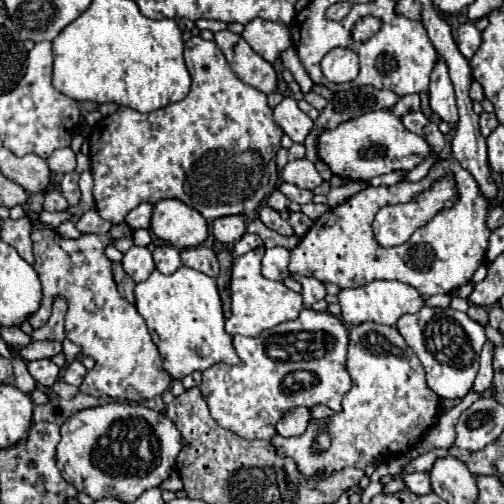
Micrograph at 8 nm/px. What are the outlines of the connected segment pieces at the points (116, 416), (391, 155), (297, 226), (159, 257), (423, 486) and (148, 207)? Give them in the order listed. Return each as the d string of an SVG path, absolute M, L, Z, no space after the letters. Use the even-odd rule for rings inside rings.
M104 404L88 410L80 410L70 416L60 428L62 440L56 448L56 460L62 476L76 486L78 492L88 494L94 500L102 500L104 496L116 496L118 500L132 502L144 490L160 486L172 472L174 460L182 450L180 432L172 420L164 414L150 410L146 406L130 406L130 404Z
M388 110L366 112L360 118L348 120L334 130L324 132L318 138L318 154L330 166L330 170L344 180L372 180L394 170L412 170L418 166L430 148L424 138L404 128L402 120Z
M290 212L288 224L294 228L294 234L296 234L298 238L302 238L302 236L310 230L312 220L310 220L306 214L302 214L302 212Z
M158 246L154 250L154 262L162 274L172 274L172 272L176 272L176 268L182 266L180 250L174 246Z
M414 472L414 474L406 474L406 476L404 476L404 482L406 482L408 490L412 490L412 492L418 494L418 496L424 496L424 494L432 492L430 476L428 476L426 472L424 472L424 474L418 474L418 472Z
M144 202L140 204L138 208L134 208L128 216L126 216L126 224L130 224L132 228L150 228L150 218L152 218L152 210L154 210L154 204L150 202Z

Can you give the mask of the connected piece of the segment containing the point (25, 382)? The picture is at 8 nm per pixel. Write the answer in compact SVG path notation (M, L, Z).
M14 358L14 376L16 376L16 388L20 388L24 394L32 394L36 390L36 380L30 376L26 362L22 358Z

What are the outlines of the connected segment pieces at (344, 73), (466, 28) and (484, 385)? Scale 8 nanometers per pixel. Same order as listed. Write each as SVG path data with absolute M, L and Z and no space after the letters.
M334 48L322 60L322 74L330 82L350 82L358 76L358 56L350 48Z
M466 22L458 28L458 38L456 40L458 40L460 52L470 60L474 56L474 52L478 50L478 46L482 44L482 34L474 26L474 22Z
M486 340L484 348L482 348L482 354L480 354L478 378L474 382L476 392L486 392L492 386L492 352L494 352L494 344L490 340Z

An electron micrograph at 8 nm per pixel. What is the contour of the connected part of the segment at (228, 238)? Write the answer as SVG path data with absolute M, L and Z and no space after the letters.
M224 216L224 218L218 218L218 220L212 222L212 226L214 226L216 240L220 240L224 244L238 242L244 236L244 232L246 232L246 224L244 224L242 216Z

